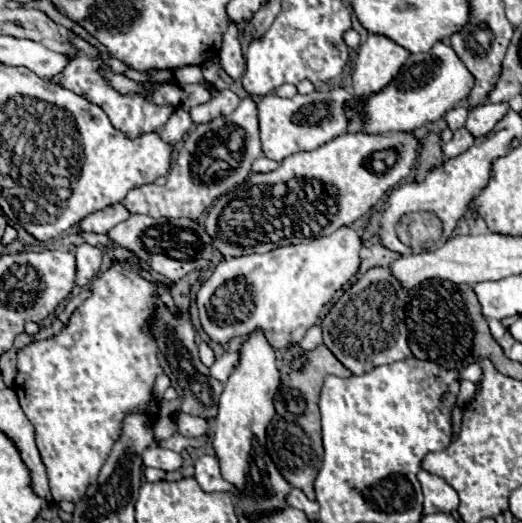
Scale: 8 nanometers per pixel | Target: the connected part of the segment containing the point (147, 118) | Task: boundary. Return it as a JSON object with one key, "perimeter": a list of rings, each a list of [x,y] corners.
{"perimeter":[[[74,35],[74,37],[70,37],[70,47],[74,53],[70,55],[70,61],[64,67],[64,71],[60,71],[56,77],[52,77],[52,83],[62,85],[62,87],[74,91],[76,95],[88,99],[90,103],[102,107],[102,111],[110,117],[112,125],[120,133],[124,133],[130,139],[136,139],[144,133],[158,131],[170,119],[170,115],[174,113],[172,105],[156,105],[154,101],[150,101],[142,93],[120,93],[120,91],[116,91],[104,77],[104,69],[108,67],[108,63],[100,57],[100,51],[92,43],[88,43],[80,35]]]}

